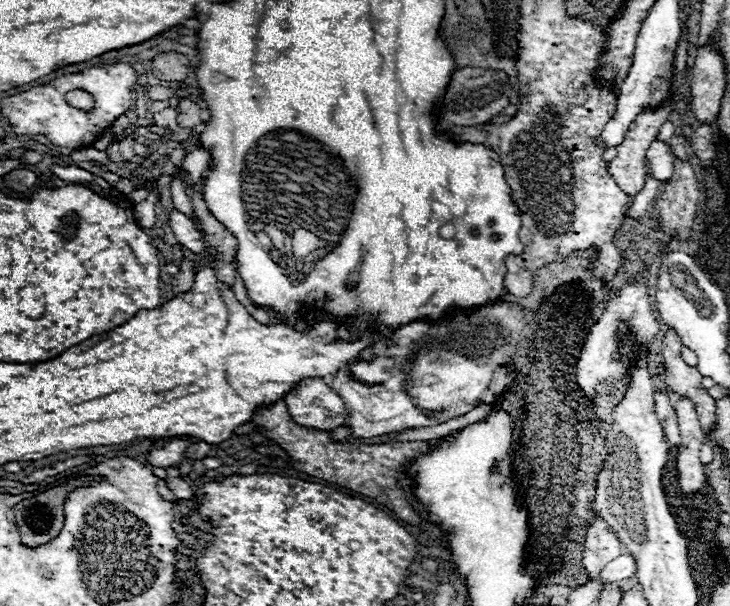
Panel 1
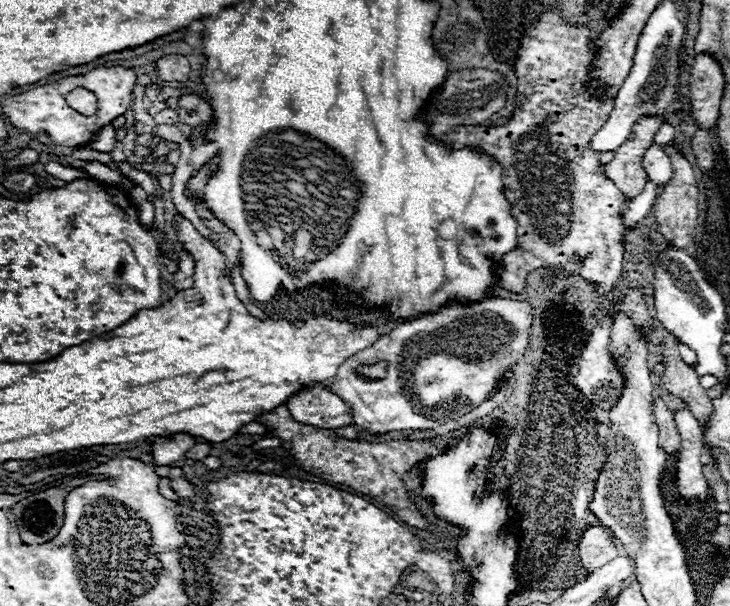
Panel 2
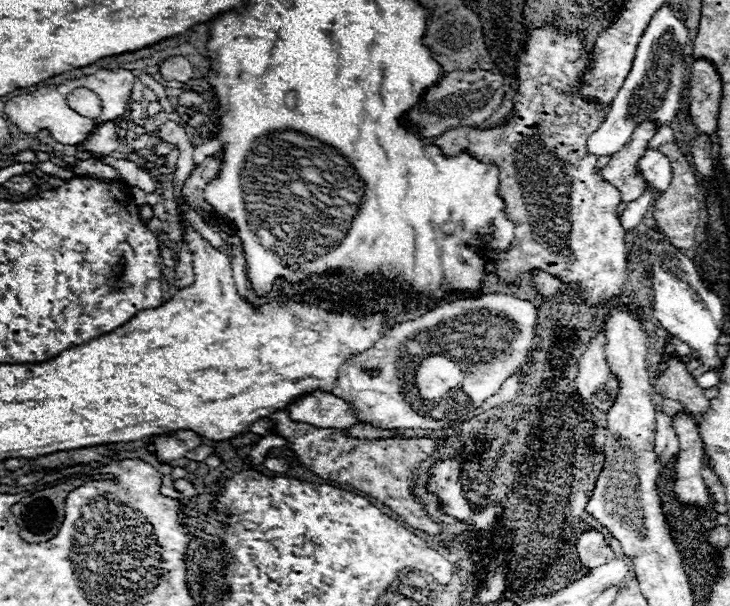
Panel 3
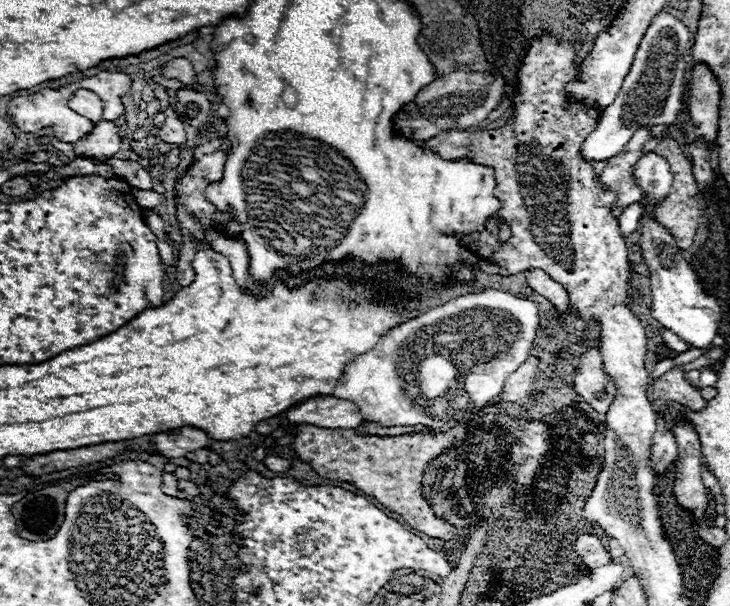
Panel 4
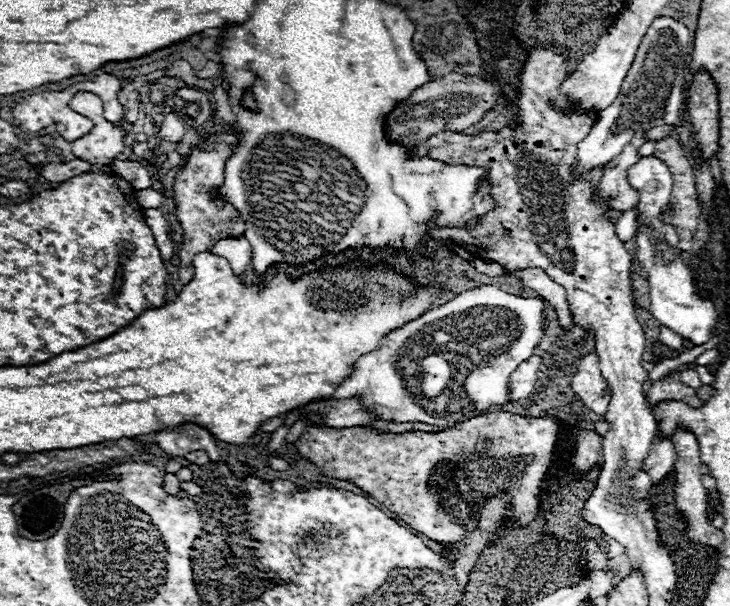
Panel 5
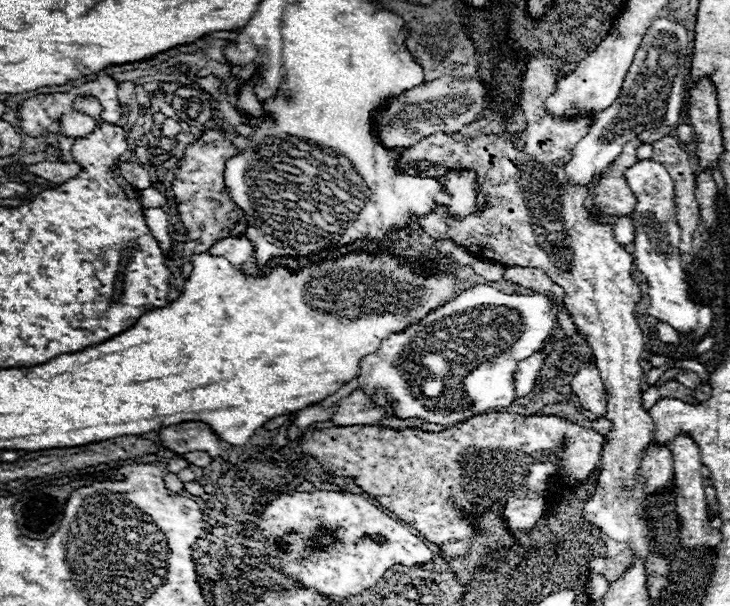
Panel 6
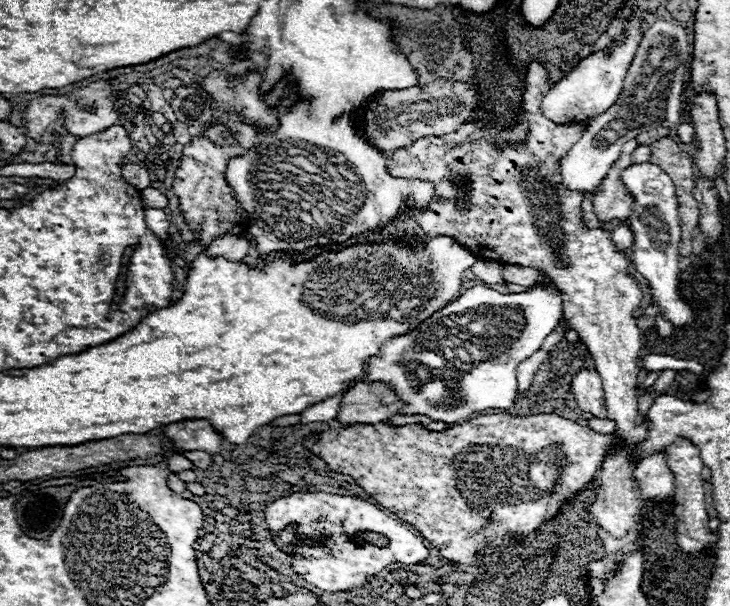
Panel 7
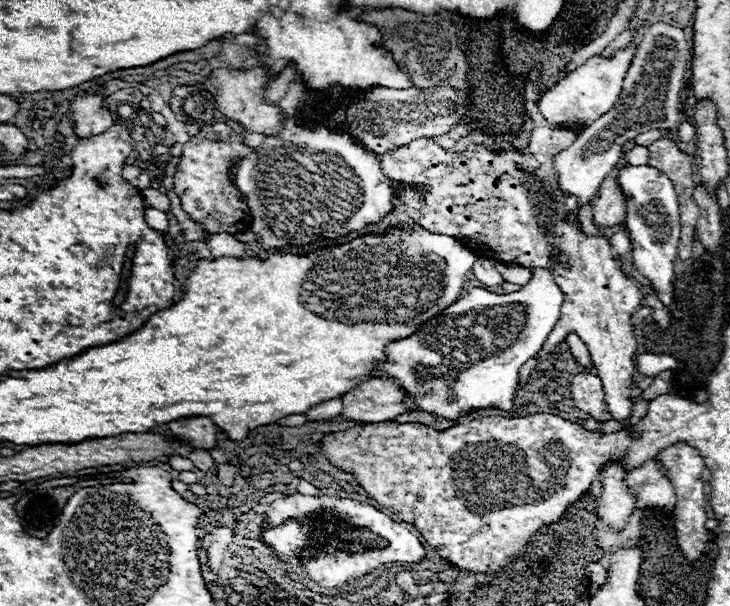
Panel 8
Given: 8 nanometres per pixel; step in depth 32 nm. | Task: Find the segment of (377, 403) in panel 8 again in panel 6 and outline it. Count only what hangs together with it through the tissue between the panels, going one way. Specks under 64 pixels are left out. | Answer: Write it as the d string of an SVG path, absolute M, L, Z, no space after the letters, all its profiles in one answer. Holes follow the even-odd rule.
M358 390L336 402L330 422L334 426L362 426L362 424L376 424L382 418L384 412L376 408L372 402L368 402L368 396Z

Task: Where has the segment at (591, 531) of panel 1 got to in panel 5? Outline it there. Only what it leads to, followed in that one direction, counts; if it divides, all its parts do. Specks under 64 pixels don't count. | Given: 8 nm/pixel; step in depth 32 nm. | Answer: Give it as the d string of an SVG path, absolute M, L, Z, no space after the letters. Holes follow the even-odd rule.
M582 538L578 542L578 548L584 552L588 568L604 568L608 564L608 554L600 550L600 544L594 538Z

